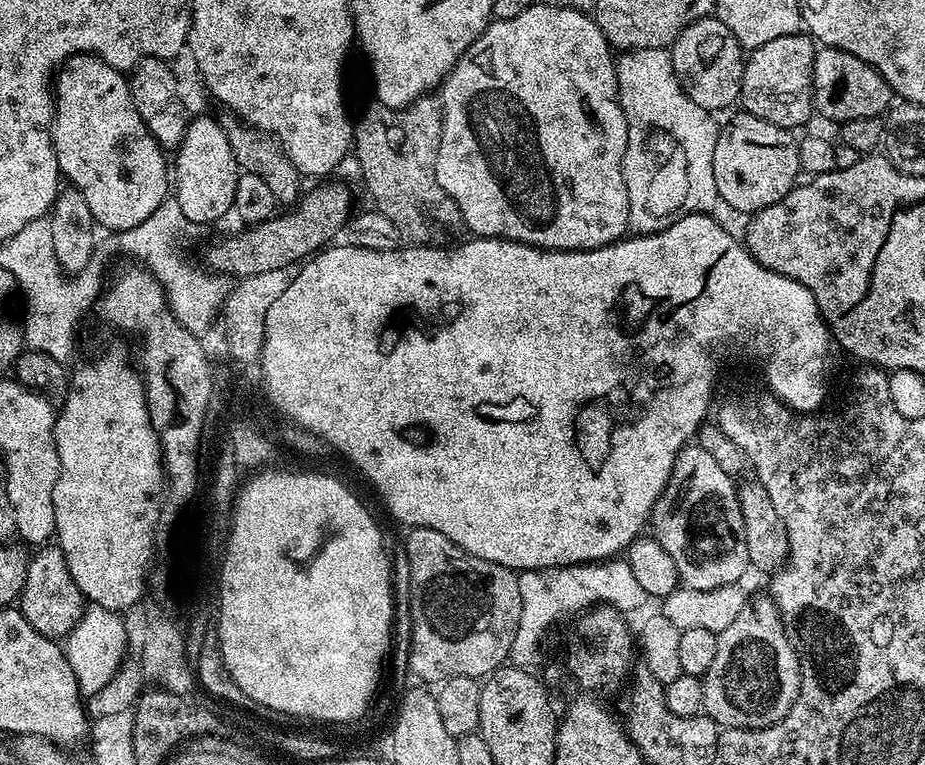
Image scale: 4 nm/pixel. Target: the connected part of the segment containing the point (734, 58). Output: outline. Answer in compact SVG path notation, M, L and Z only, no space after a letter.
M715 18L696 20L678 34L670 46L672 65L684 93L707 112L719 113L719 108L728 108L740 100L743 70L746 56L740 44L726 30L726 26Z

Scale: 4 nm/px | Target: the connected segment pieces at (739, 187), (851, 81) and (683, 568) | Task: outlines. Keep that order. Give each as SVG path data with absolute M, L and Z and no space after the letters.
M743 110L737 112L737 116L716 134L714 186L718 186L723 203L728 203L736 212L751 214L766 206L774 206L774 202L796 187L801 175L796 149L798 140L787 128L771 125Z
M821 47L813 60L813 102L815 111L828 120L843 122L854 118L883 117L893 103L892 87L862 58L841 48Z
M686 446L674 458L668 484L652 508L650 528L653 528L651 531L662 550L666 550L670 558L674 558L683 587L710 591L735 584L740 580L739 576L743 574L744 568L749 567L746 530L743 529L742 506L738 502L736 489L733 477L728 476L704 449Z

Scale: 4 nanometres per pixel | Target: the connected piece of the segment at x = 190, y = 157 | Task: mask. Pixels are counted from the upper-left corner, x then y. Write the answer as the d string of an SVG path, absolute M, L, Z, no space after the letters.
M193 115L184 128L184 137L174 156L174 197L182 208L182 214L190 223L199 226L227 217L232 210L240 172L219 119L216 116Z

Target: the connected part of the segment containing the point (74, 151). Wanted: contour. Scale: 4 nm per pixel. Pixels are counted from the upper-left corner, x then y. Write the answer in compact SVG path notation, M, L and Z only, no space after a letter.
M91 54L71 56L60 65L54 76L54 111L52 145L58 158L61 177L81 192L95 223L109 233L130 230L146 221L170 196L170 164L164 161L165 149L146 130L138 118L125 73L111 68L105 60Z

